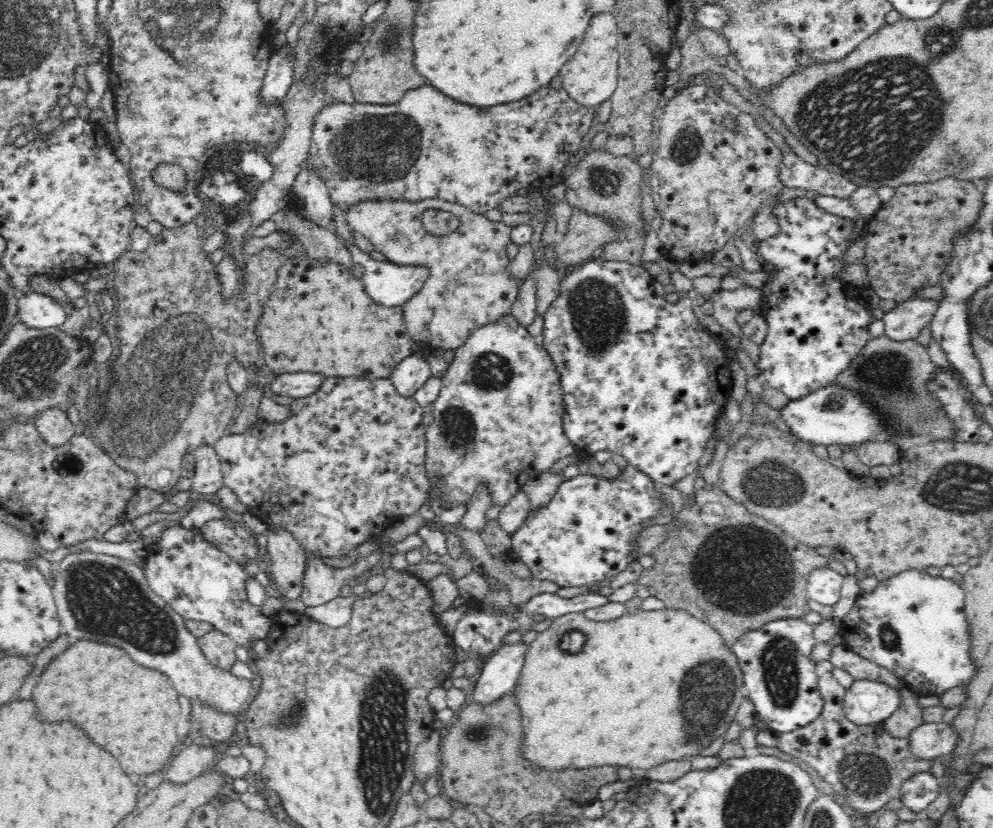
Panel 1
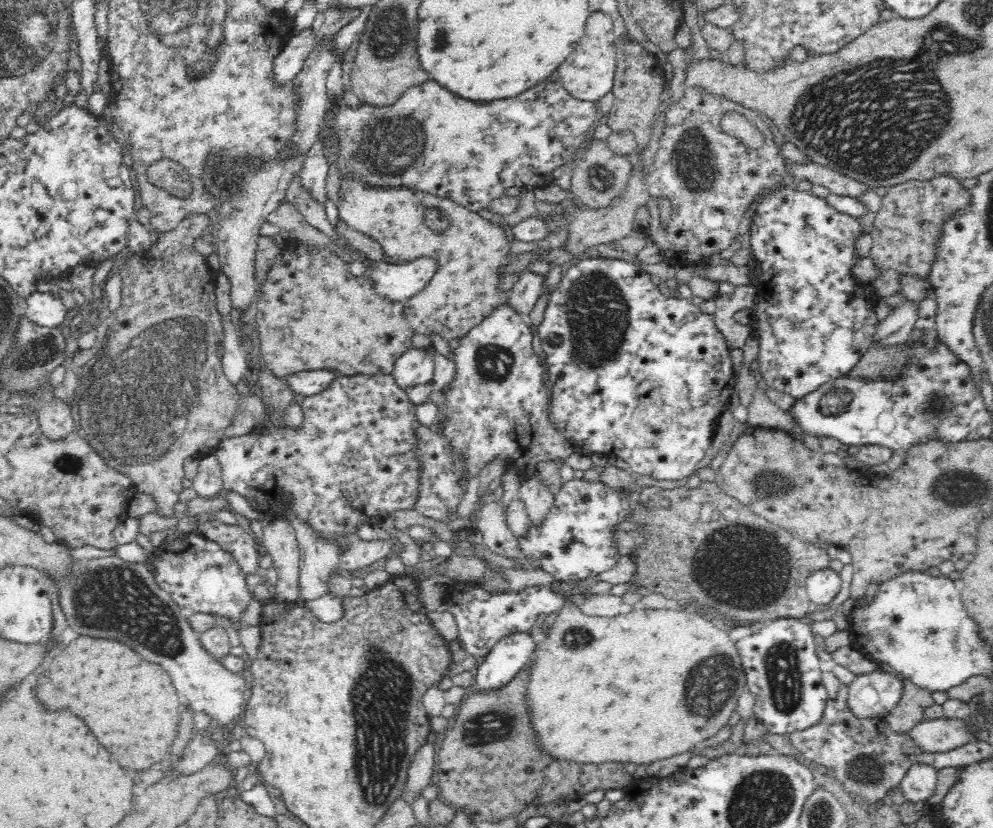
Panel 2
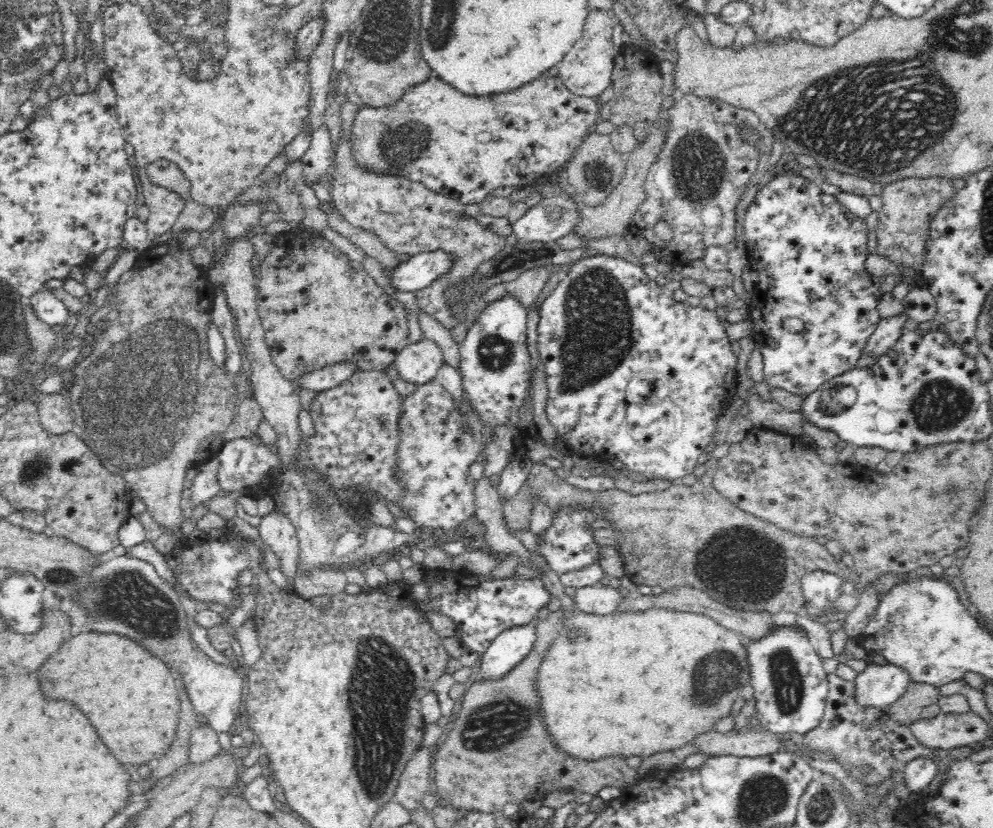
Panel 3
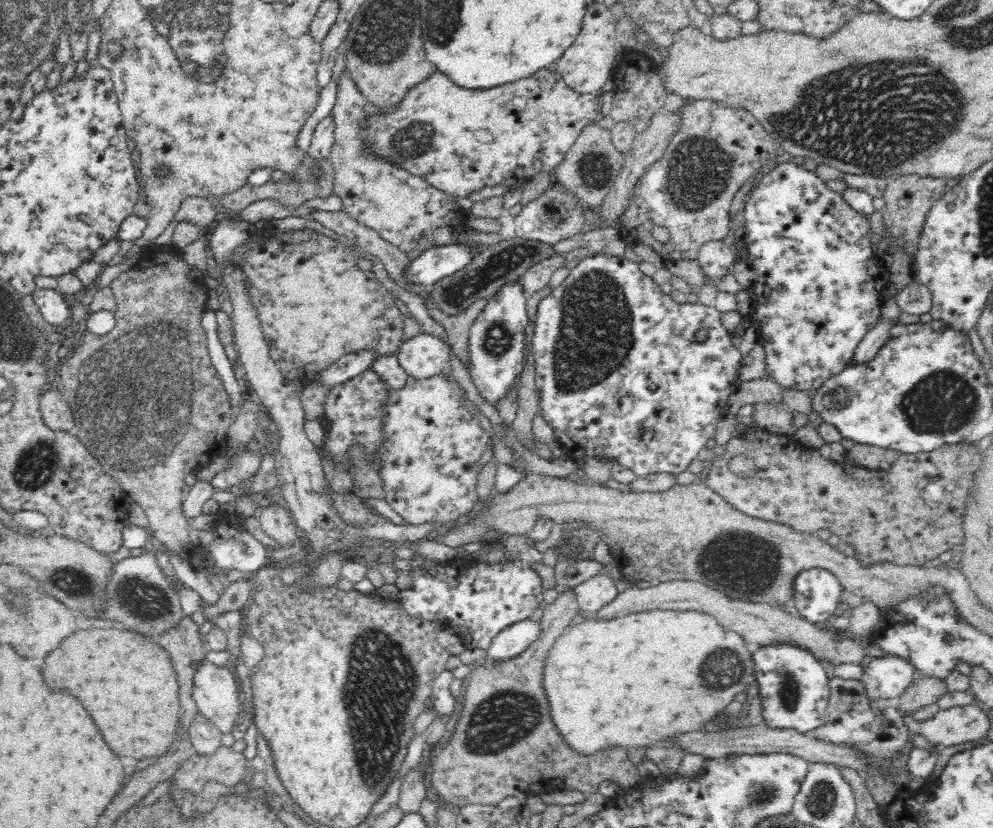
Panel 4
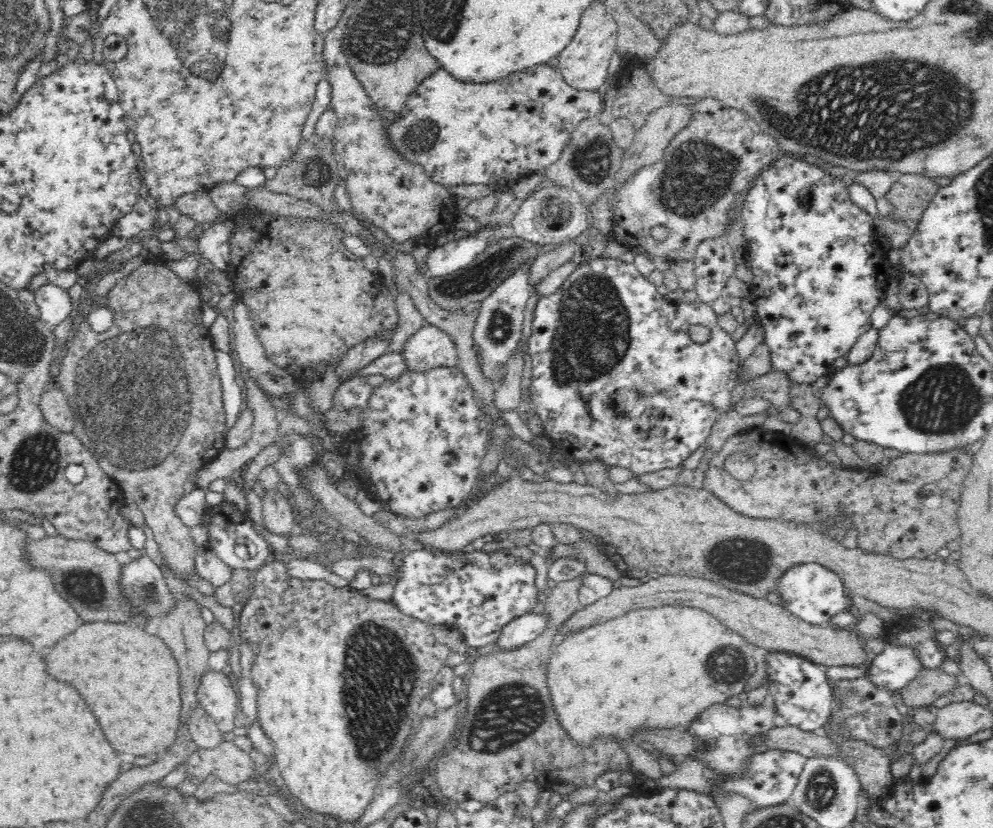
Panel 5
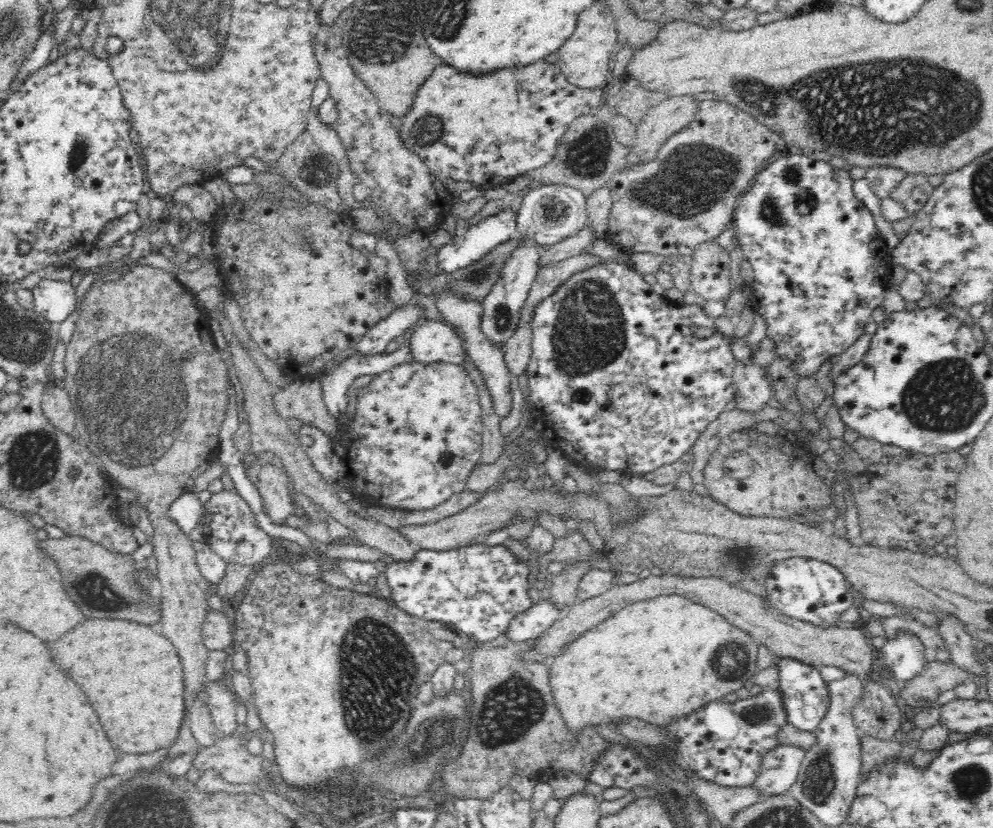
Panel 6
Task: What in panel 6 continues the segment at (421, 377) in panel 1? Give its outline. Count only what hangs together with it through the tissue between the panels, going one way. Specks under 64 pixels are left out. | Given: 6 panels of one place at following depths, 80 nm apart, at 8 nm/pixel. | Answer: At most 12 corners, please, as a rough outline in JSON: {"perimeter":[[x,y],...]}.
{"perimeter":[[425,320],[408,344],[411,360],[460,365],[467,356],[457,330]]}

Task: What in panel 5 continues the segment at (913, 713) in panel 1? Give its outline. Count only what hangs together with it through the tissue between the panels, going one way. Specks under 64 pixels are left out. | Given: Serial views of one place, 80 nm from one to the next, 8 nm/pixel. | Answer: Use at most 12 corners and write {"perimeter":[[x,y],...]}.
{"perimeter":[[942,667],[923,668],[898,690],[906,706],[928,706],[958,686]]}

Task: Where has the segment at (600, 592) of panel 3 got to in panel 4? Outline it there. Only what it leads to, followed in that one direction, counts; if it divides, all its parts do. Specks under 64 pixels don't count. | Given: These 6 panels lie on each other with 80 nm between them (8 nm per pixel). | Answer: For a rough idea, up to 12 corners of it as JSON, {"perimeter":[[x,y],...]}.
{"perimeter":[[593,577],[575,586],[582,612],[617,595],[614,580]]}

